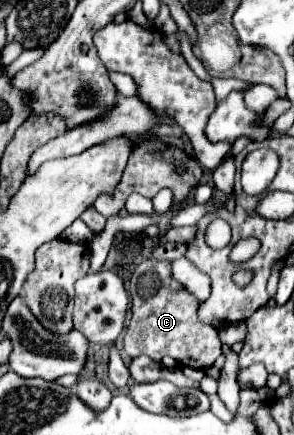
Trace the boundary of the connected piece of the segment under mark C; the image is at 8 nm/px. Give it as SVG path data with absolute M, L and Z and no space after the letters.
M143 260L131 276L131 322L125 332L123 348L135 358L147 354L153 360L171 356L177 362L193 368L209 368L221 356L221 340L213 326L203 324L197 318L199 300L173 278L169 260Z

